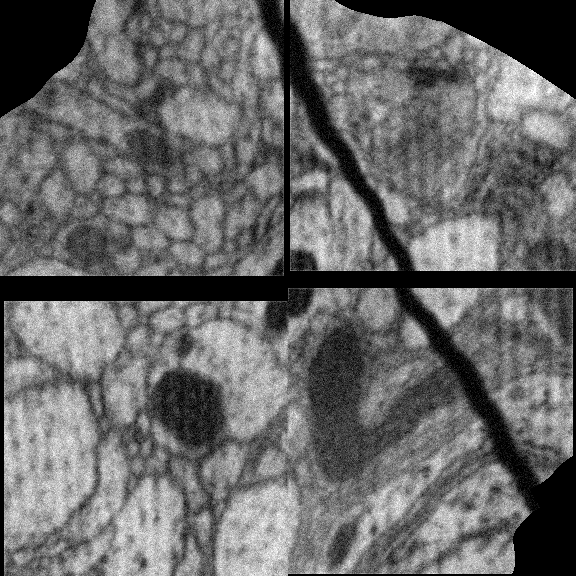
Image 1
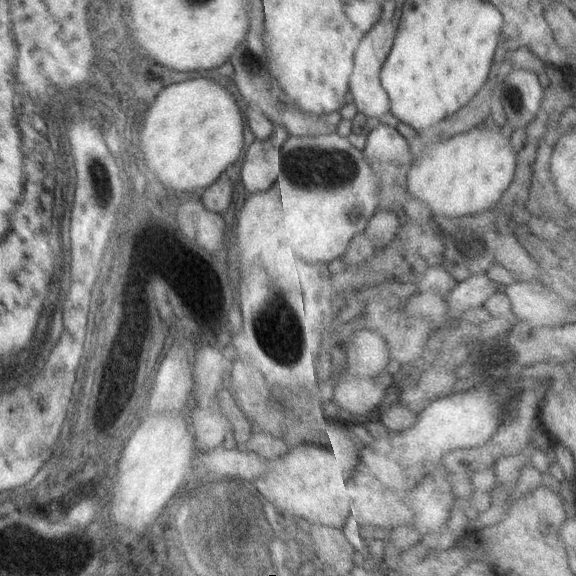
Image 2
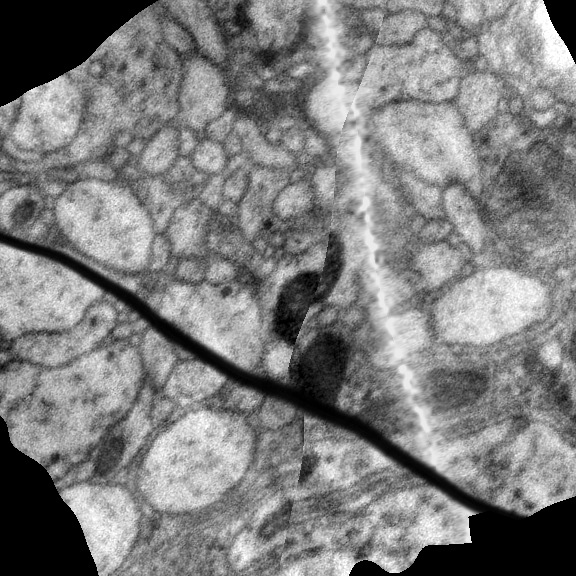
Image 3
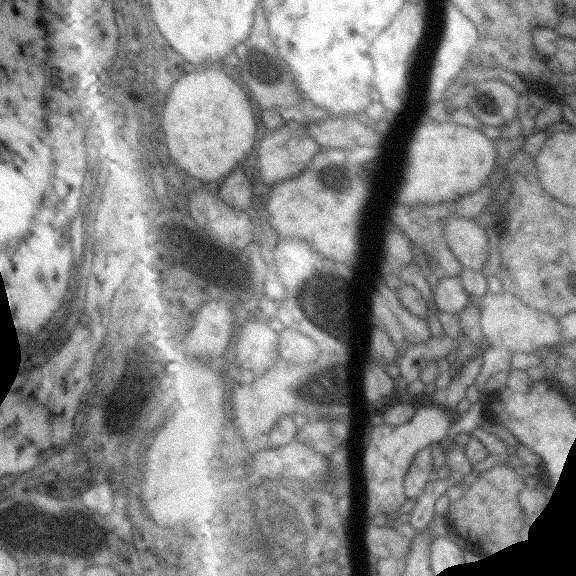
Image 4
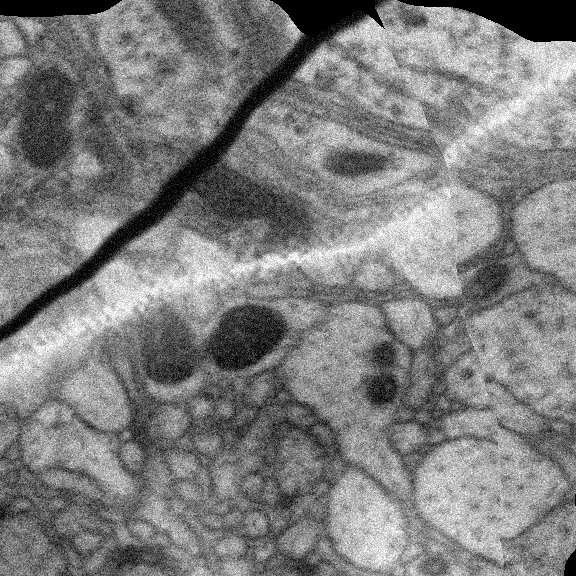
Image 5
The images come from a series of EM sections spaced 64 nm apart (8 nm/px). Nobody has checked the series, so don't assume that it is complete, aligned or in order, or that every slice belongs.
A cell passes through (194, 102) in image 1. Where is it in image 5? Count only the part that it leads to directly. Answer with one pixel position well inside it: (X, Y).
(54, 438)

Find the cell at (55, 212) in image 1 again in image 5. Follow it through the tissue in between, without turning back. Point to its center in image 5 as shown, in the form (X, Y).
(298, 539)

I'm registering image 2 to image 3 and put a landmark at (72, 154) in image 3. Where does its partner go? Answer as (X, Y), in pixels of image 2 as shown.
(542, 171)

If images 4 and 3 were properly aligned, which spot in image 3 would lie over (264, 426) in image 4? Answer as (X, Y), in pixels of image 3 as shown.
(444, 244)

